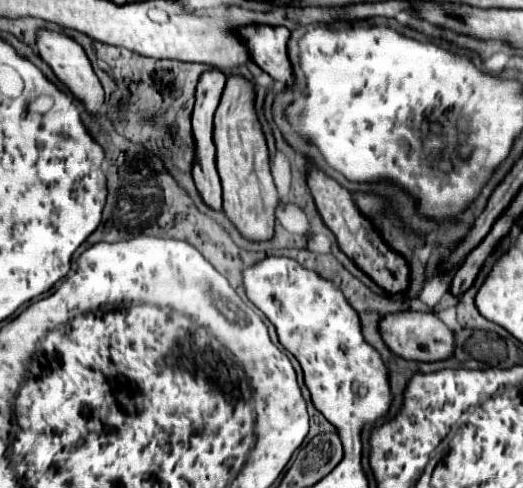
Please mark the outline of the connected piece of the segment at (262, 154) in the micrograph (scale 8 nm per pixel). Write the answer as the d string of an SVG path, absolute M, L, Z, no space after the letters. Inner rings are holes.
M229 75L227 85L221 95L221 103L215 111L213 119L213 141L217 147L217 171L223 185L223 211L229 217L229 221L237 227L237 231L249 239L249 241L269 241L275 233L275 209L279 205L279 195L269 171L269 153L267 153L267 141L261 129L261 123L255 113L255 85L241 77L241 75Z

